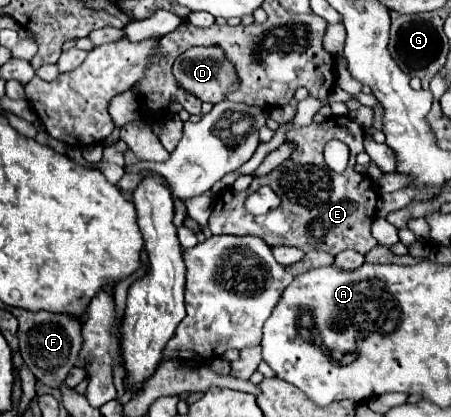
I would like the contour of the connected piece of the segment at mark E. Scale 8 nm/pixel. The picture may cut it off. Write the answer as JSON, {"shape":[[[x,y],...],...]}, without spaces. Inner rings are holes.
{"shape":[[[333,117],[319,125],[313,123],[307,127],[289,127],[285,133],[285,141],[295,143],[291,157],[273,173],[255,177],[249,189],[239,191],[251,193],[267,185],[281,197],[281,207],[277,207],[273,215],[255,217],[245,209],[247,195],[235,195],[235,189],[225,189],[215,197],[215,207],[207,221],[209,229],[213,231],[213,235],[255,235],[261,237],[269,247],[291,245],[305,253],[313,249],[321,249],[331,255],[337,255],[345,249],[367,253],[377,245],[375,237],[371,235],[371,223],[377,215],[379,193],[371,177],[359,175],[353,169],[355,157],[363,151],[363,139],[363,129],[351,117]],[[331,139],[339,139],[349,147],[349,163],[341,175],[329,171],[323,161],[323,147]]]}

